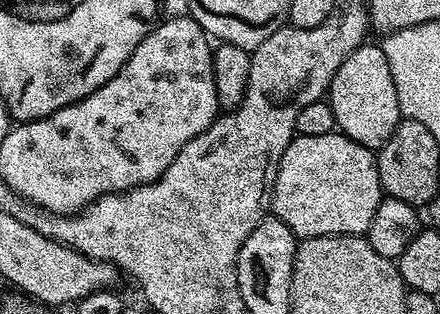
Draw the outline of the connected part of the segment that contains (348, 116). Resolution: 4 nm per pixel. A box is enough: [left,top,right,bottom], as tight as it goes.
[327,43,403,150]

